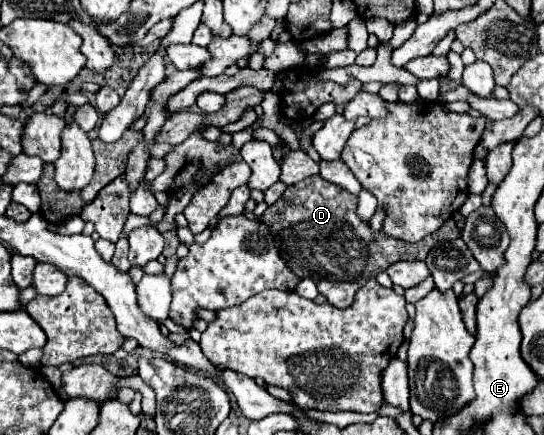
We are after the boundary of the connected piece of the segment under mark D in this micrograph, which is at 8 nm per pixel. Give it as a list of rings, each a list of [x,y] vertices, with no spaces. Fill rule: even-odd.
[[[310,176],[288,186],[282,198],[262,214],[262,222],[272,228],[274,244],[292,272],[300,278],[312,278],[318,284],[320,294],[336,308],[348,308],[354,302],[354,294],[394,262],[424,260],[438,238],[454,240],[460,236],[454,218],[448,218],[436,234],[430,234],[416,244],[396,240],[386,232],[374,232],[368,222],[362,222],[356,214],[356,204],[356,194],[326,182],[322,176]]]

